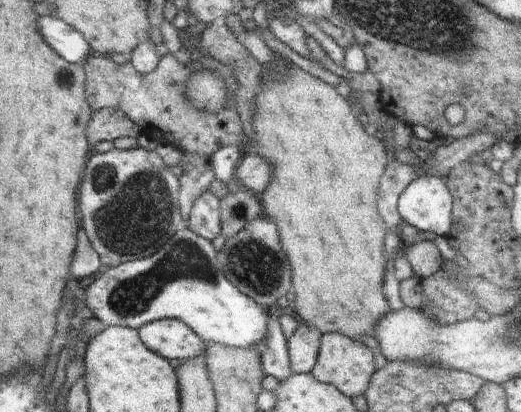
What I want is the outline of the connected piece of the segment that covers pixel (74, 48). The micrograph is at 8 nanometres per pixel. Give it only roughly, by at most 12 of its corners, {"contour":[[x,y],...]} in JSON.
{"contour":[[39,16],[39,33],[70,64],[92,54],[79,30]]}

